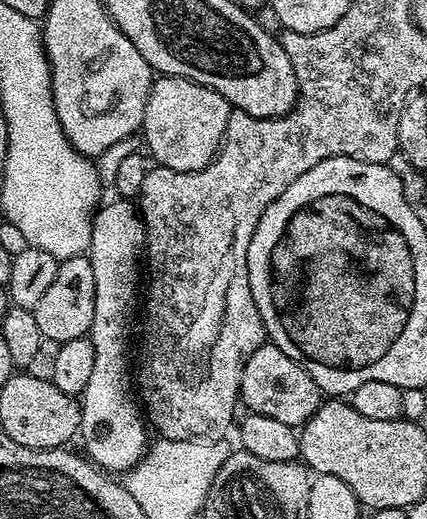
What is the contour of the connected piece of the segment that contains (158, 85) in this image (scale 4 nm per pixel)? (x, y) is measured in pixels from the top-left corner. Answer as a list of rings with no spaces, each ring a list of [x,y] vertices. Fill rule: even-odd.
[[[157,77],[148,93],[142,127],[142,135],[144,134],[145,140],[148,141],[147,153],[151,161],[166,168],[174,168],[174,172],[205,170],[212,163],[212,159],[216,157],[216,151],[220,148],[228,127],[229,113],[228,102],[217,90],[192,82],[189,78]]]

